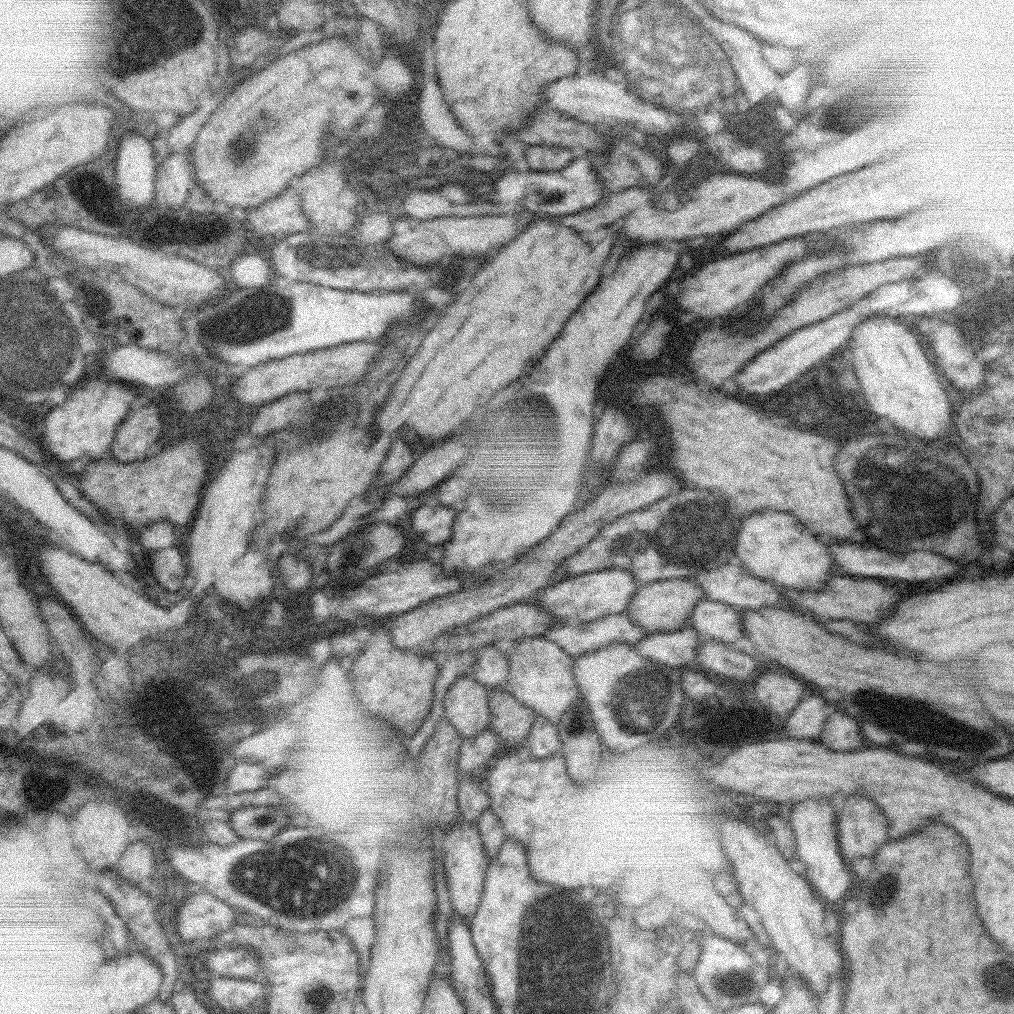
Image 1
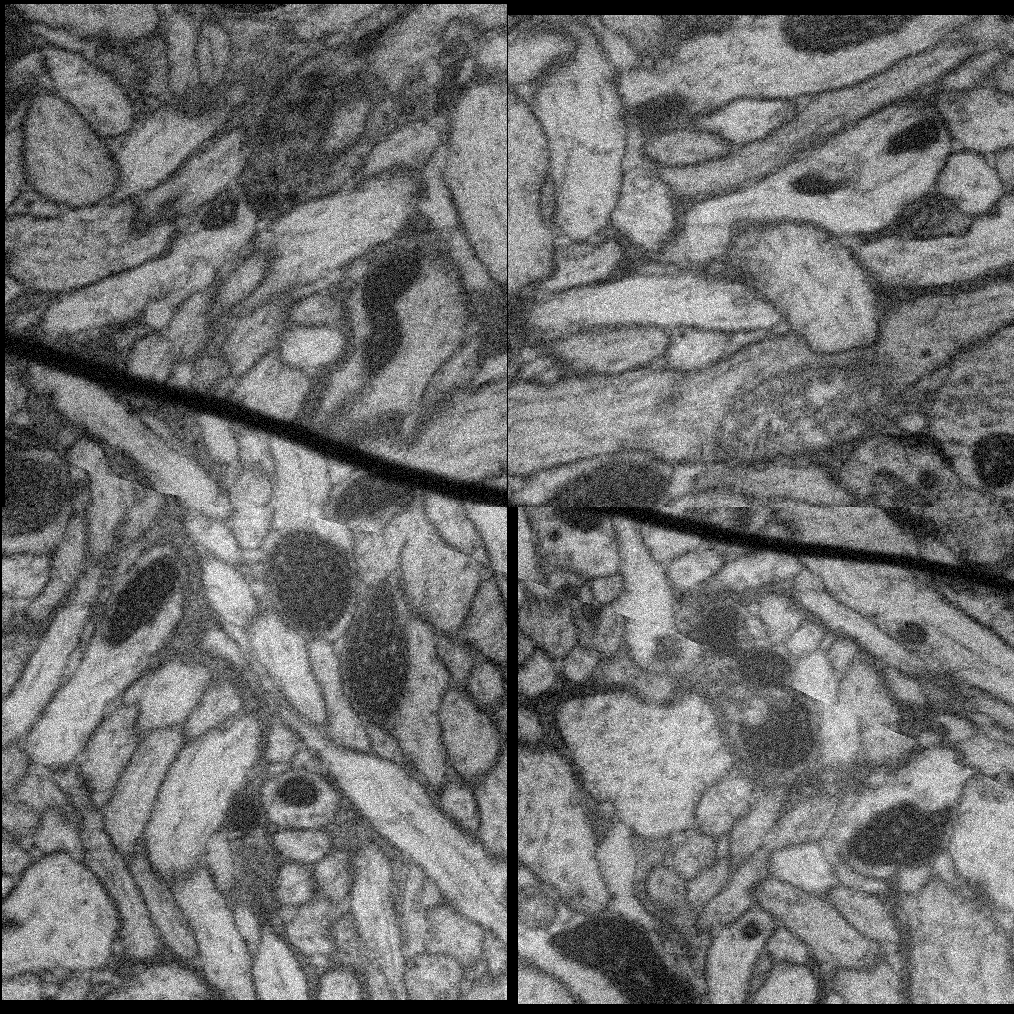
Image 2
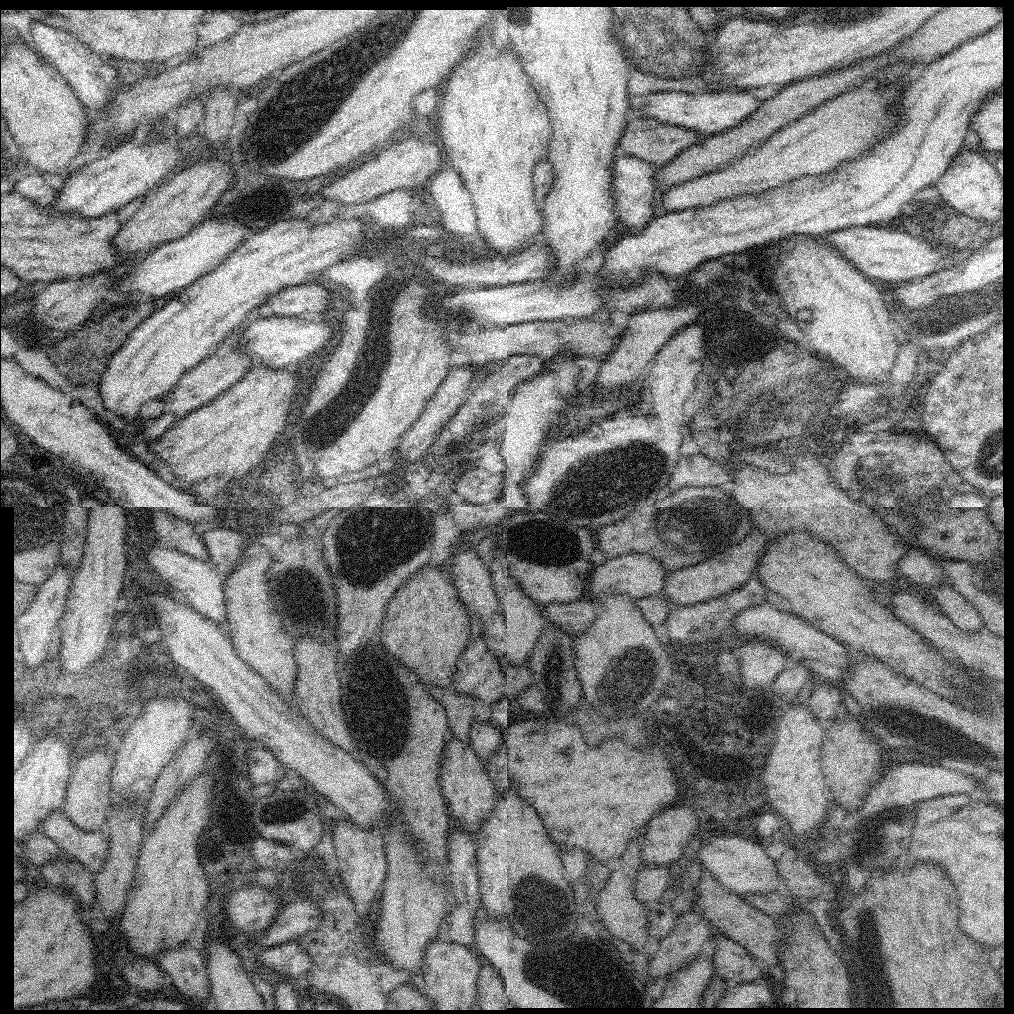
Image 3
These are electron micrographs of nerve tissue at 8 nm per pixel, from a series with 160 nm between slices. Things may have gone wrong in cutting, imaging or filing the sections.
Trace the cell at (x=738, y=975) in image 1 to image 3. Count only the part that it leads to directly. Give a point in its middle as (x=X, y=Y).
(x=732, y=962)

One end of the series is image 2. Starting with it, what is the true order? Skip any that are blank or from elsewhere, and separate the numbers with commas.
2, 3, 1

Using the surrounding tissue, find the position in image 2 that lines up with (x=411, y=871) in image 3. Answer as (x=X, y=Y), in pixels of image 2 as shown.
(x=412, y=860)

